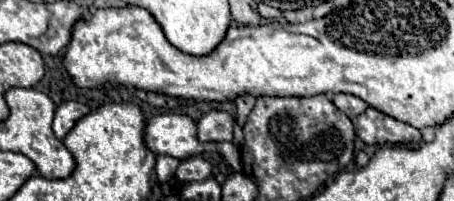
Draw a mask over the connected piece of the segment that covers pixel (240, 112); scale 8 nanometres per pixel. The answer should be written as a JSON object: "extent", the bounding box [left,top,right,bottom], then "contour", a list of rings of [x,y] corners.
{"extent":[234,96,256,126],"contour":[[[238,96],[238,100],[234,100],[234,104],[236,104],[236,122],[240,126],[244,126],[250,110],[254,108],[254,102],[256,102],[254,96]]]}

